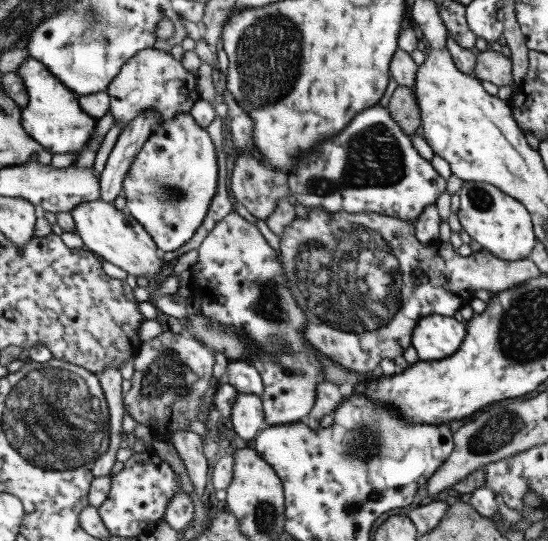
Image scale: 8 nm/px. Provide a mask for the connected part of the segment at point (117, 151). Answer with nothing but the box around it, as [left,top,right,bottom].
[98,110,159,201]

